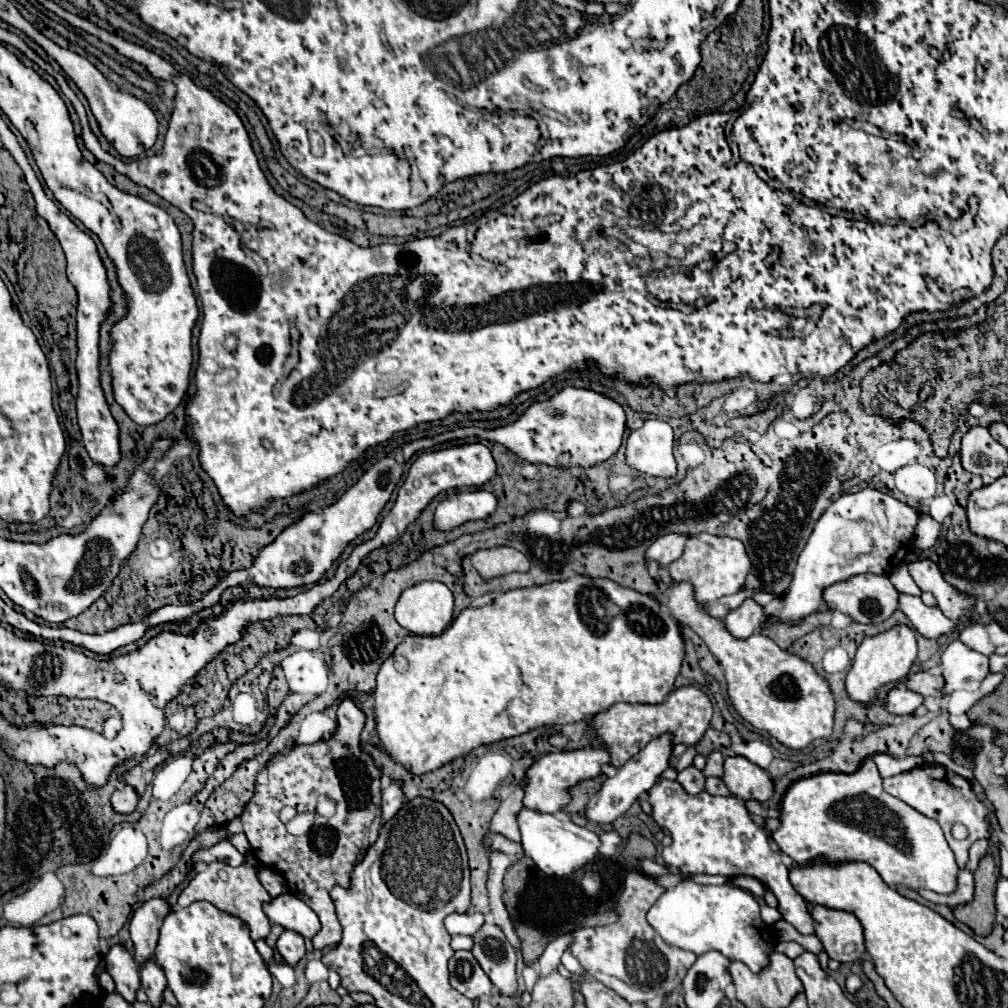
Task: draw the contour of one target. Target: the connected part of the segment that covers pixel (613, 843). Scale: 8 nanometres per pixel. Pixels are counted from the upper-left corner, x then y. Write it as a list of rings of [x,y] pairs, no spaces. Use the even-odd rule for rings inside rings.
[[[604,832],[604,834],[600,834],[600,854],[612,856],[616,852],[618,844],[620,844],[620,836],[616,832]]]

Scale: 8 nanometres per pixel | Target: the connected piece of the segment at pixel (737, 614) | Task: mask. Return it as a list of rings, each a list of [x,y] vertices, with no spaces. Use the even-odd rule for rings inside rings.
[[[746,598],[736,610],[728,612],[728,616],[724,618],[726,628],[736,636],[736,638],[748,638],[750,634],[758,632],[762,626],[762,616],[764,610],[758,602],[754,602],[752,598]]]

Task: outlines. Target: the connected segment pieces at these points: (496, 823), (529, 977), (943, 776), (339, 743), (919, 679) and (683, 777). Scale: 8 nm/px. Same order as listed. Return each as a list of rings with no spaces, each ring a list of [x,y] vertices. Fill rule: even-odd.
[[[522,780],[516,790],[500,802],[498,812],[492,818],[490,830],[492,834],[500,834],[506,836],[512,842],[520,842],[520,832],[518,832],[518,824],[516,824],[516,812],[522,808],[522,800],[524,800],[524,788],[526,788],[526,780]]]
[[[536,962],[534,964],[526,964],[524,966],[524,980],[526,980],[526,990],[528,992],[532,992],[532,988],[534,988],[534,984],[536,984],[536,980],[538,980],[538,972],[536,972]]]
[[[918,766],[918,768],[912,768],[908,772],[902,772],[898,776],[890,776],[890,778],[884,778],[884,790],[900,800],[904,800],[906,804],[910,804],[912,808],[916,808],[918,812],[922,812],[924,816],[928,818],[934,818],[946,840],[948,840],[948,846],[952,848],[952,852],[956,854],[956,862],[960,868],[966,866],[968,862],[968,848],[972,846],[974,840],[978,838],[988,838],[988,822],[986,822],[986,806],[976,798],[972,786],[968,780],[964,780],[962,776],[958,776],[956,772],[944,768],[944,766]],[[954,822],[960,822],[968,828],[968,838],[966,840],[956,840],[952,834],[950,834],[950,828]]]
[[[346,696],[338,704],[338,726],[334,734],[328,740],[318,740],[314,744],[288,746],[272,756],[266,762],[268,784],[256,784],[250,802],[240,814],[252,854],[264,866],[278,870],[284,876],[288,890],[318,914],[322,928],[312,938],[314,948],[334,946],[342,940],[342,926],[330,900],[330,888],[334,884],[348,888],[352,868],[372,844],[370,826],[382,814],[382,770],[372,754],[364,752],[362,748],[360,734],[364,724],[366,714],[358,708],[356,698]],[[320,796],[326,796],[334,802],[334,816],[314,814],[312,832],[308,832],[304,838],[292,836],[286,826],[280,824],[280,808],[294,806],[298,812],[316,812]]]
[[[920,670],[912,676],[908,676],[908,680],[904,682],[912,692],[918,692],[922,694],[924,698],[926,696],[934,696],[938,698],[940,696],[940,688],[944,686],[944,678],[942,676],[932,676],[928,670]]]
[[[688,766],[682,772],[678,772],[678,782],[686,788],[686,792],[696,794],[704,790],[704,780],[706,776],[702,774],[702,770],[698,770],[696,766]]]

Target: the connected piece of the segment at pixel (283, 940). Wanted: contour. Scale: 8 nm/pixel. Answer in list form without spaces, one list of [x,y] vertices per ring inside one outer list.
[[[284,930],[282,936],[278,938],[276,950],[280,952],[280,956],[294,966],[298,960],[302,960],[306,956],[306,948],[304,948],[304,936],[300,936],[294,930]]]

